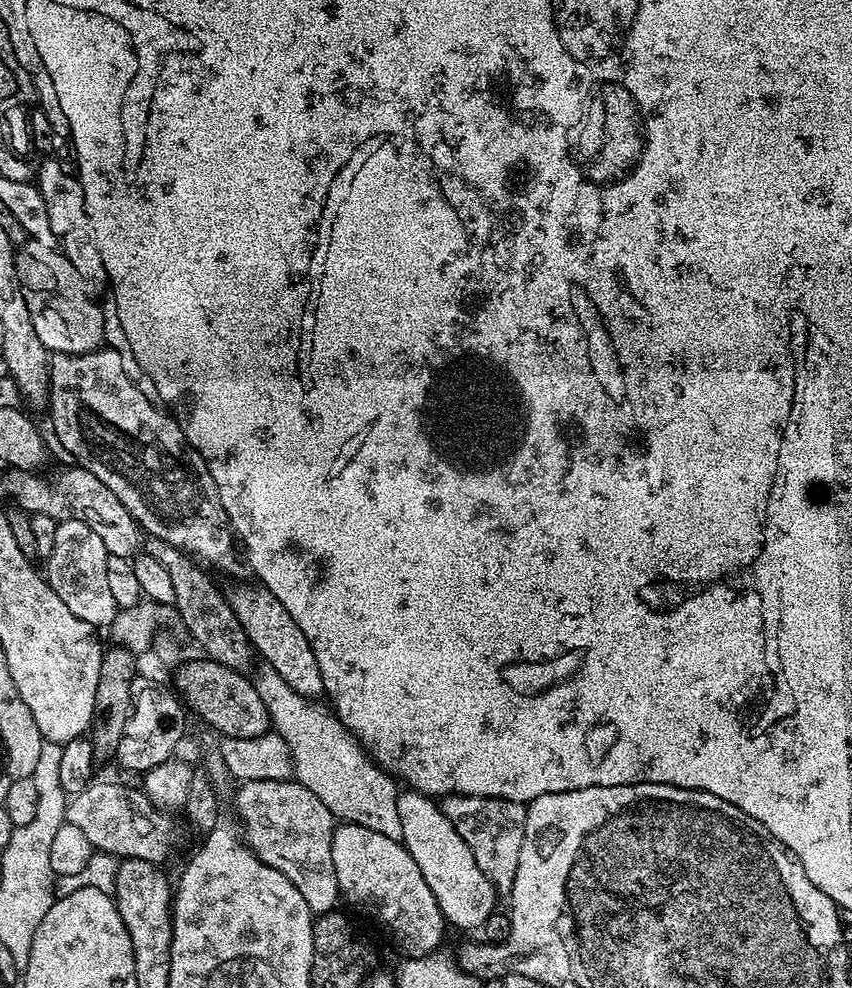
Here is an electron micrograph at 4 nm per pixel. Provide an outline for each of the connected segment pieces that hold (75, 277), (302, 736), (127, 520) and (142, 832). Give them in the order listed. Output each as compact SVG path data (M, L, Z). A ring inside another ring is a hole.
M26 242L15 249L22 294L25 295L35 333L42 346L50 350L63 350L67 354L84 355L105 343L104 312L92 301L93 293L79 276L79 270L71 264L63 251L58 250L52 256L55 251L56 248L51 248L48 256L44 256L44 252L40 252L40 256L32 256Z
M264 670L254 683L263 705L266 706L271 729L278 733L290 750L293 777L314 793L331 810L335 819L361 824L386 838L399 841L399 785L375 764L339 717L329 719L327 711L317 715L316 706L292 694L286 688L284 678L277 672Z
M71 466L57 478L48 480L34 476L33 471L7 469L2 478L3 490L13 499L12 502L30 514L44 514L53 521L84 521L101 538L109 556L131 559L142 546L142 530L117 496L94 474L79 466Z
M93 782L82 794L67 801L67 821L78 826L97 853L113 858L133 858L158 864L174 838L174 826L139 787ZM142 796L142 804L140 797Z

